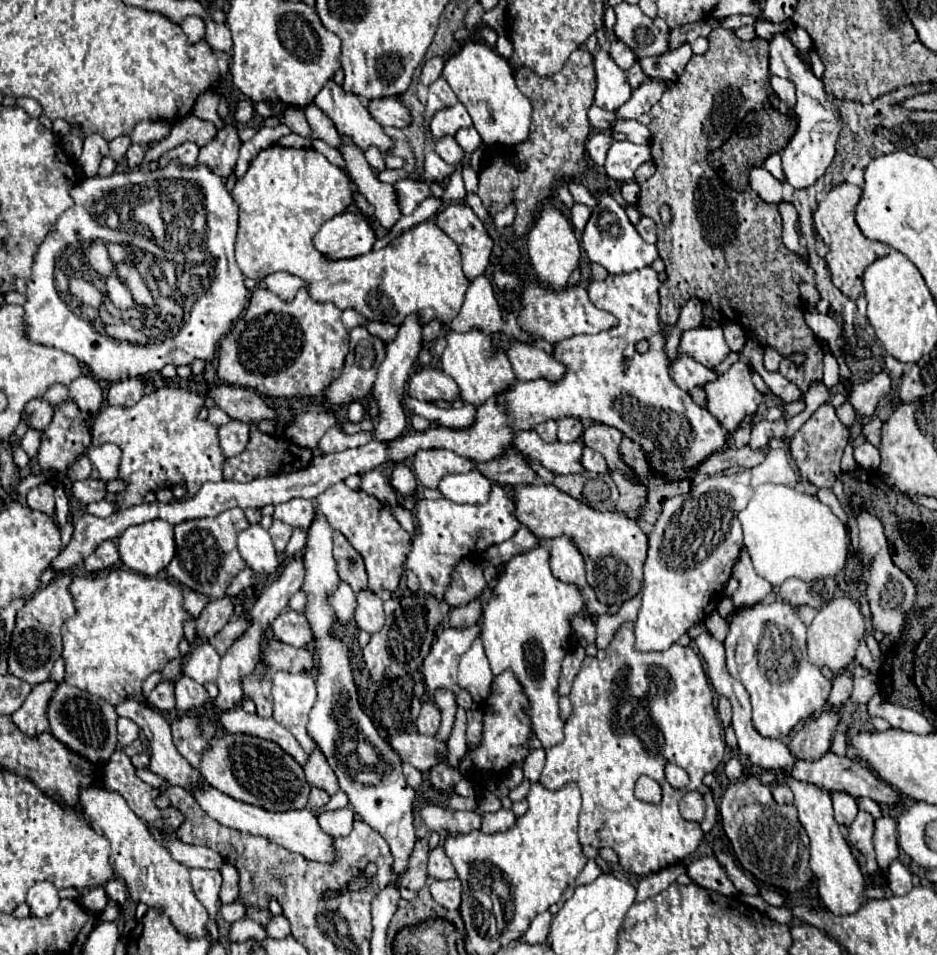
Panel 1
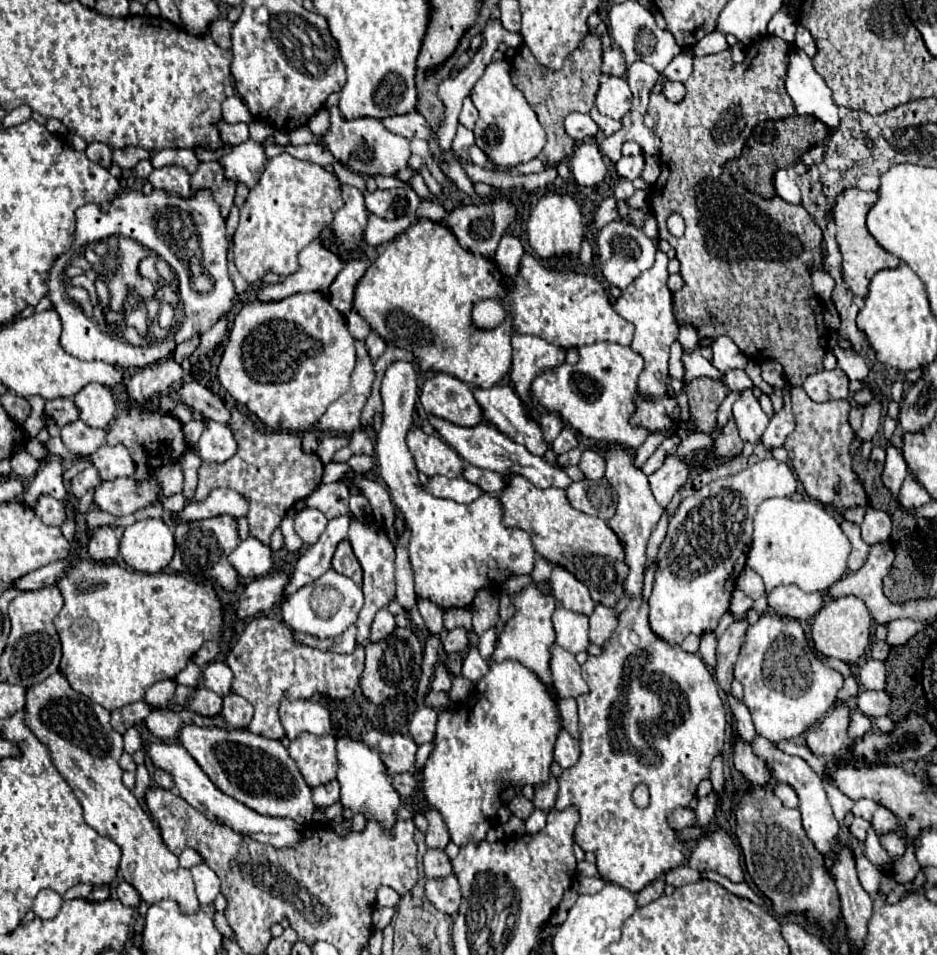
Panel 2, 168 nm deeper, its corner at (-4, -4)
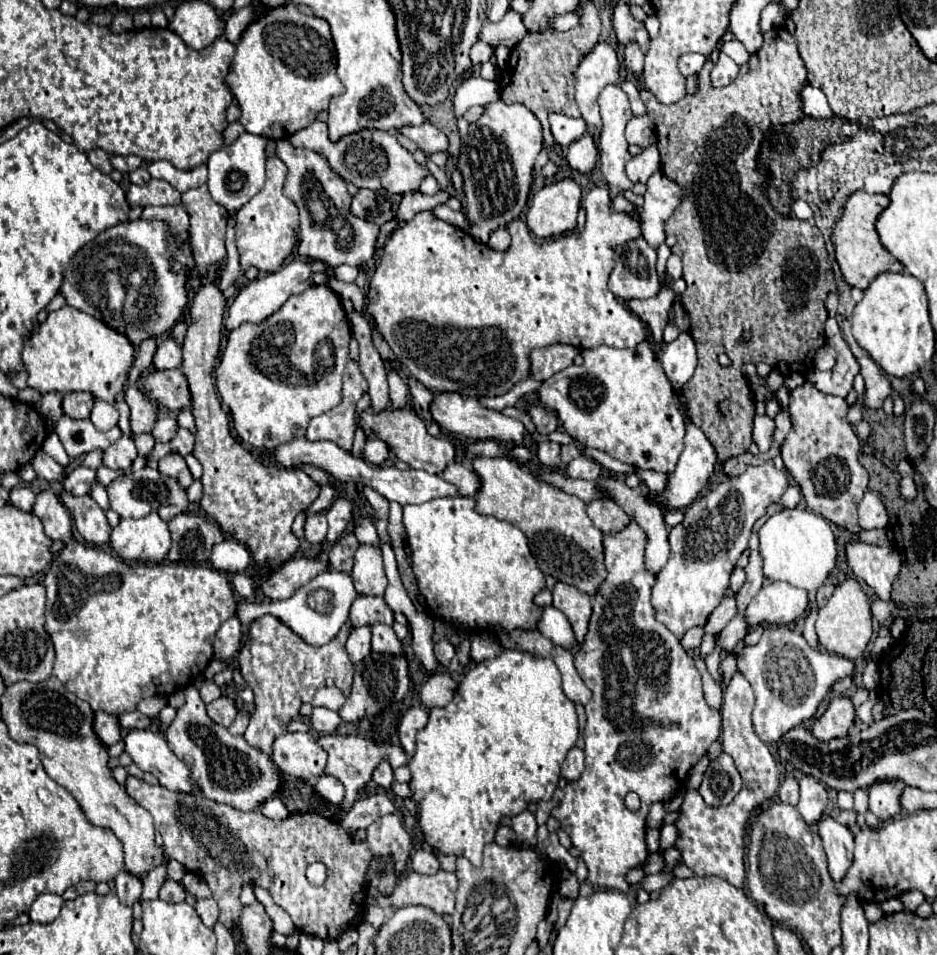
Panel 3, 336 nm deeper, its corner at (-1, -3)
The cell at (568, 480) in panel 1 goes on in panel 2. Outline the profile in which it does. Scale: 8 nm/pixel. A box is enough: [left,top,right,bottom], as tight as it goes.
[565,480,599,516]

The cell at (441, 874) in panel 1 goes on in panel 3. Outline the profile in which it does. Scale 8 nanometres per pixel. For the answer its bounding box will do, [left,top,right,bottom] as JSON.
[410,847,440,875]

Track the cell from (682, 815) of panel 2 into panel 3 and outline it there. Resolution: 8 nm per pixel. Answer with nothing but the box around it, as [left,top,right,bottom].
[646,803,666,827]

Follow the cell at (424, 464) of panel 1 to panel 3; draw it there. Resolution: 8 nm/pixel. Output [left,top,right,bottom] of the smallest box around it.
[356,407,454,475]

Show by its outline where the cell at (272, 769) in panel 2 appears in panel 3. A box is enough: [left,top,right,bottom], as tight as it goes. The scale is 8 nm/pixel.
[166,685,280,811]

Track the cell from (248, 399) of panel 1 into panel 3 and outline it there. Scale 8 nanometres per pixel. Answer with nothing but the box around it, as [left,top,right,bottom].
[140,369,190,411]

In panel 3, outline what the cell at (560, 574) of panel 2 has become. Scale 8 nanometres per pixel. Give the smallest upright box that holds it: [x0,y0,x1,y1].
[552,583,592,643]

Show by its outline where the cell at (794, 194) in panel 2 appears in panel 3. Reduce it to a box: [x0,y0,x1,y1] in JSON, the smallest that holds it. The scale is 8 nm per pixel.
[792,199,812,221]

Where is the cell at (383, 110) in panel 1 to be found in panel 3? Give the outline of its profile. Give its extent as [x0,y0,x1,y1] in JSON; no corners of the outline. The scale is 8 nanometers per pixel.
[398,123,448,155]

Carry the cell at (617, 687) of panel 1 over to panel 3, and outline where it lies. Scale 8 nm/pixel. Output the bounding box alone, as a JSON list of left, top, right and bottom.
[552,521,720,891]

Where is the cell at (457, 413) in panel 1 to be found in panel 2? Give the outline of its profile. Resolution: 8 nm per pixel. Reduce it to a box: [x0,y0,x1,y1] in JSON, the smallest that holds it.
[429,416,571,488]

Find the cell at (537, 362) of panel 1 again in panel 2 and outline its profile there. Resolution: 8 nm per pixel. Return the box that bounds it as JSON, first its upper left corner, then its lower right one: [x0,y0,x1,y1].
[531,342,649,450]

